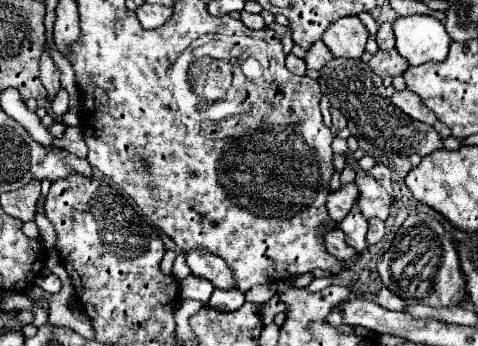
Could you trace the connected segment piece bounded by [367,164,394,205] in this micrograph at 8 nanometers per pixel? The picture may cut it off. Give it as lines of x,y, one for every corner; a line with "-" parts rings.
377,164
375,168
371,168
371,170
367,170
367,174
371,174
373,178
377,178
379,182
381,182
381,186
389,192
391,198
391,205
393,202
393,188
391,180
389,180
389,168
385,166
385,164

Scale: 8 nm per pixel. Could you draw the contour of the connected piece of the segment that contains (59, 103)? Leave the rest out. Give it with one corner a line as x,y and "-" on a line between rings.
59,88
59,90
57,90
51,108
53,108
53,112
55,112
57,116
63,116
63,114
67,112
67,108
69,108
69,92
67,92
65,88

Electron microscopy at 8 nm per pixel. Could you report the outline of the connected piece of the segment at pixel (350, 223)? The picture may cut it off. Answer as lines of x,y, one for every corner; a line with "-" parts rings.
353,206
353,210
339,222
339,228
345,232
345,238
347,238
347,244
363,254
369,244
365,240
365,234
367,234
367,220
363,218
363,214
357,210
357,206

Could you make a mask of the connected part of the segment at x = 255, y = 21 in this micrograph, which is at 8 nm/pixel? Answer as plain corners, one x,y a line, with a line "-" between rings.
241,12
241,22
247,26
247,28
253,28
253,30
259,30
259,28
265,28
265,22
263,22
263,16
261,14
249,14
249,12

